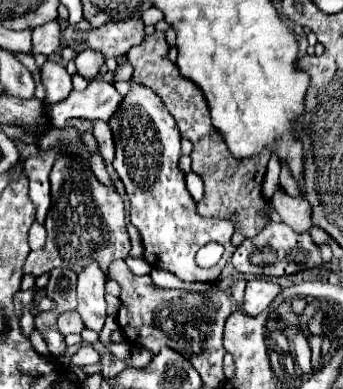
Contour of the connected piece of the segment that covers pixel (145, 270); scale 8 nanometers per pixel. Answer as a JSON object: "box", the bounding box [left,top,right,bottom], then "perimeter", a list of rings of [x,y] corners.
{"box":[125,257,152,275],"perimeter":[[[127,257],[125,262],[135,275],[148,275],[152,270],[152,266],[144,258]]]}

